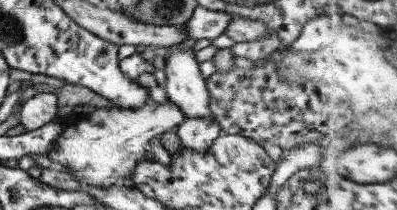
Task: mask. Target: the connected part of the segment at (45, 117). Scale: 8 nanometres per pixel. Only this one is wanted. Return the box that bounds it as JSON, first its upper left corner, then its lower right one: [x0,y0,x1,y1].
[19,92,62,131]

